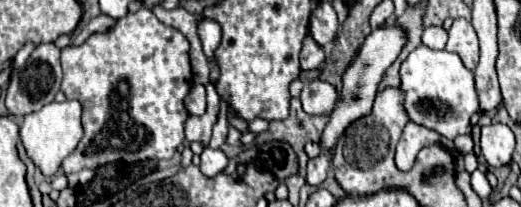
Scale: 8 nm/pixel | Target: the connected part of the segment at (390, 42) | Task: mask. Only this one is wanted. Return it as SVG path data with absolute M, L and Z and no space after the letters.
M385 24L385 26L379 26L375 30L371 30L371 34L363 40L363 44L359 46L355 58L351 60L351 64L345 68L343 76L341 76L341 90L339 90L339 100L335 102L335 108L329 116L329 122L321 134L321 142L319 142L319 148L321 148L321 154L317 158L311 158L307 162L307 182L311 186L319 186L325 178L327 178L327 170L329 170L329 164L331 164L331 156L333 156L333 148L339 140L339 136L359 118L371 114L371 108L373 108L373 100L377 96L377 86L379 82L383 80L387 68L397 60L397 56L401 54L401 50L407 46L409 42L409 36L407 36L407 30L397 26L397 24Z

